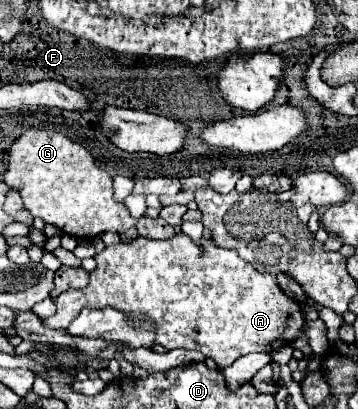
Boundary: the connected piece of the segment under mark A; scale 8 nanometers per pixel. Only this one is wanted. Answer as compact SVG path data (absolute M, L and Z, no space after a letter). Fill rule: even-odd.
M178 232L170 240L150 240L138 236L132 242L118 242L106 246L96 256L96 268L90 272L90 284L82 290L70 290L60 294L56 298L56 306L56 314L42 320L46 328L66 330L66 324L70 324L70 320L82 308L110 306L120 310L130 324L150 320L156 328L156 342L166 350L200 350L204 356L212 358L220 370L236 362L240 356L252 352L274 352L280 346L286 346L292 340L296 340L300 334L308 338L308 344L314 350L314 354L324 354L330 346L326 338L324 320L306 320L302 306L278 286L274 274L260 274L252 264L244 262L234 250L222 250L214 246L212 240L202 240L202 244L194 244L182 232Z

